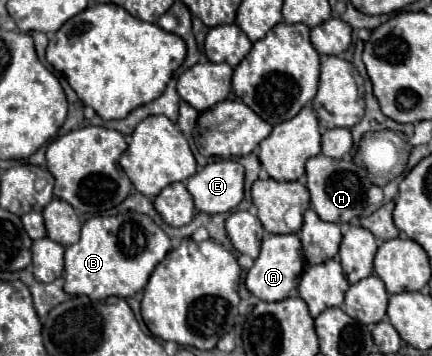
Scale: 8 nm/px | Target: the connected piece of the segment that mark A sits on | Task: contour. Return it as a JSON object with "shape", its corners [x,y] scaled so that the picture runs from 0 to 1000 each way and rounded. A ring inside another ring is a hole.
{"shape":[[[613,657],[609,685],[604,685],[604,713],[590,730],[586,753],[572,764],[567,803],[576,809],[586,831],[613,848],[646,848],[664,837],[692,803],[701,753],[706,753],[706,725],[701,725],[701,702],[697,702],[697,680],[688,657],[650,657],[650,663]]]}

